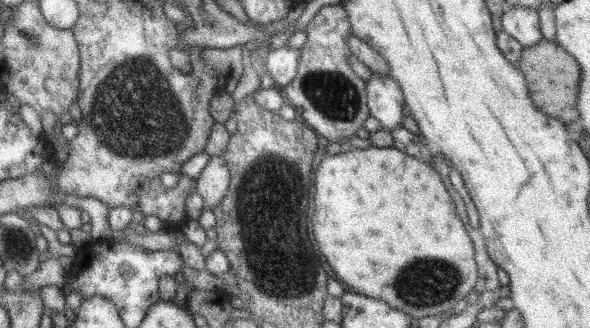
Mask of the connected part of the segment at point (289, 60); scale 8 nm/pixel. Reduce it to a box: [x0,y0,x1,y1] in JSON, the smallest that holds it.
[265,46,300,86]

